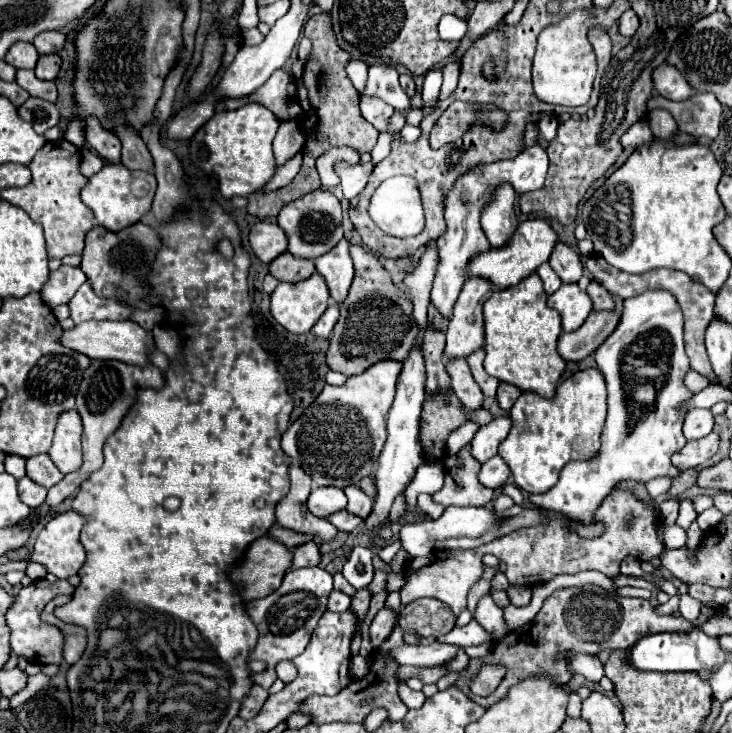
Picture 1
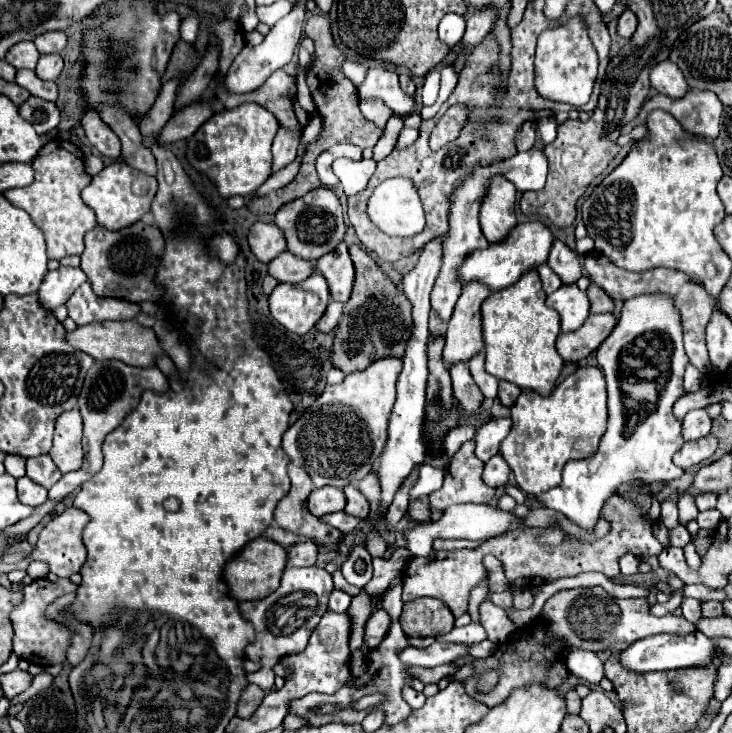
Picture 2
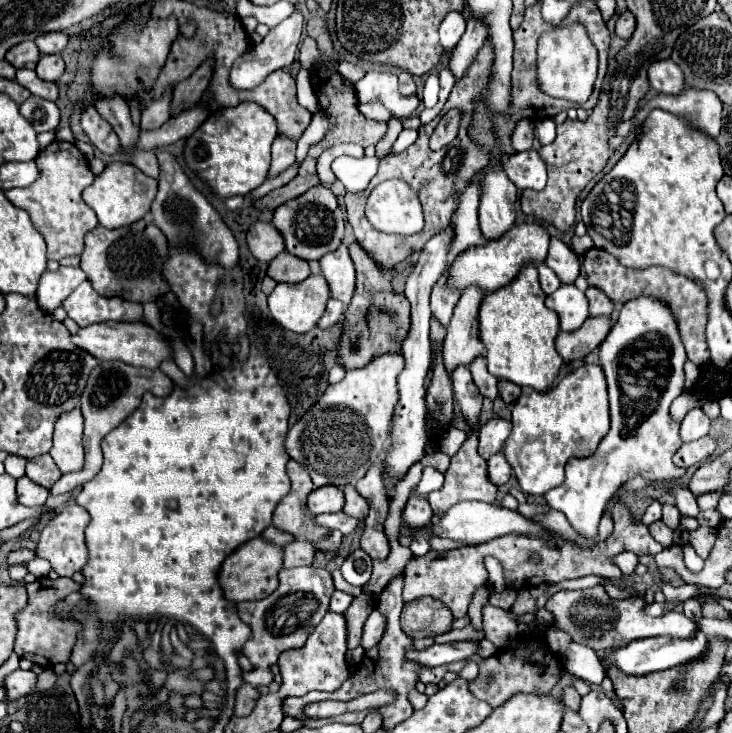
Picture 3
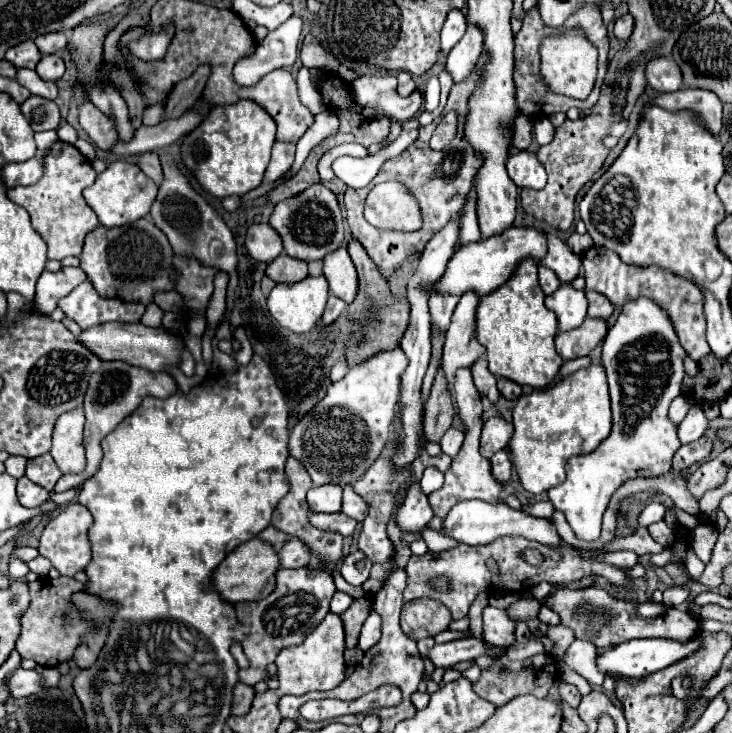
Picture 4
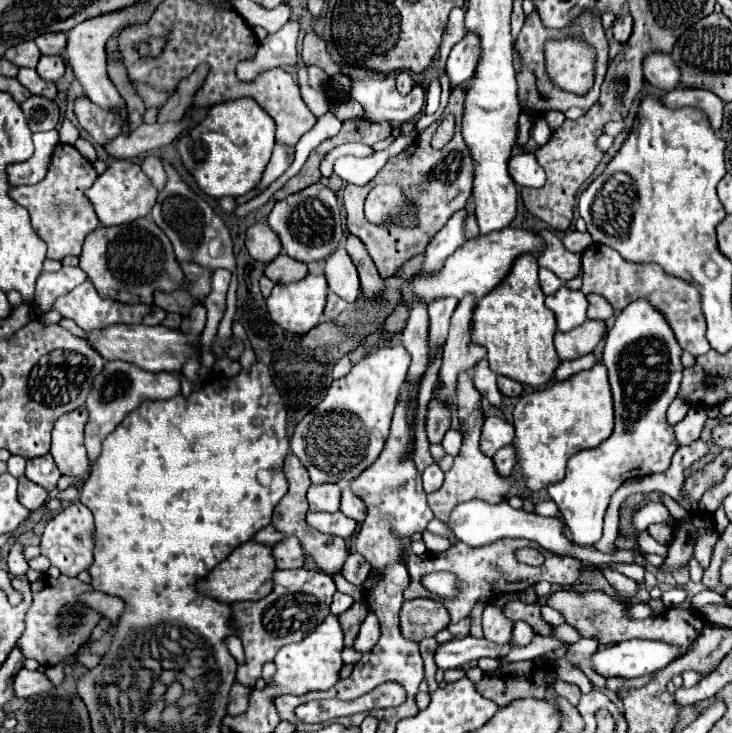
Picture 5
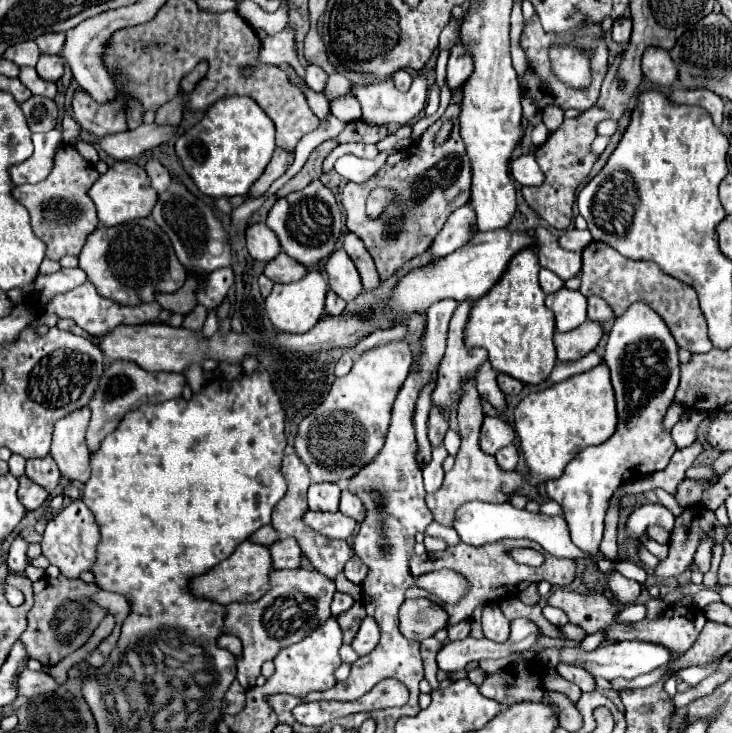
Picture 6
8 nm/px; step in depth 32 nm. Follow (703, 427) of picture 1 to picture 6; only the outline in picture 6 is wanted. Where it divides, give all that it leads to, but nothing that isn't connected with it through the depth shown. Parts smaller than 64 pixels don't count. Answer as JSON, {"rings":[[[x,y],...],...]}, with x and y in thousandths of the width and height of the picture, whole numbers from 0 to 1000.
{"rings":[[[941,559],[941,568],[943,573],[940,573],[940,578],[923,578],[918,584],[918,603],[921,603],[921,608],[926,614],[943,608],[951,600],[951,587],[954,587],[956,576],[967,569],[967,565],[966,562]]]}

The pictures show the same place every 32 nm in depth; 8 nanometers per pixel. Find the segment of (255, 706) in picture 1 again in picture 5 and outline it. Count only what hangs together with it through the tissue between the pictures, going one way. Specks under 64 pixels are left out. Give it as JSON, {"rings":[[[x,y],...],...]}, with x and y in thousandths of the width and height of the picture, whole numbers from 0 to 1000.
{"rings":[[[328,930],[325,936],[317,936],[314,947],[311,947],[311,974],[322,977],[328,971],[333,971],[333,966],[339,966],[339,944],[342,939],[333,939]]]}

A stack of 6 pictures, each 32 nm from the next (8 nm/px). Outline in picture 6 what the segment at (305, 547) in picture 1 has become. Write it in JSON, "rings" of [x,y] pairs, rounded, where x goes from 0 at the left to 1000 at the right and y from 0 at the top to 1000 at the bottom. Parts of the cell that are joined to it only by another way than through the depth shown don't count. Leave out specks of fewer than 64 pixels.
{"rings":[[[402,734],[377,737],[366,750],[372,756],[374,775],[407,775],[410,761],[413,761],[413,750],[407,748],[407,739]]]}

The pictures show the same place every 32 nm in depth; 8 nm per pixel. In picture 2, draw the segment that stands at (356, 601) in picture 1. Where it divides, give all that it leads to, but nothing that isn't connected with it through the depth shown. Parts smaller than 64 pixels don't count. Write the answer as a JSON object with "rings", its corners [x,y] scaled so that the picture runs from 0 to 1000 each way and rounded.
{"rings":[[[495,805],[489,813],[481,816],[481,824],[475,829],[475,840],[478,840],[478,851],[481,851],[477,884],[481,889],[495,881],[495,859],[497,859],[497,851],[505,838],[508,838],[508,816]]]}

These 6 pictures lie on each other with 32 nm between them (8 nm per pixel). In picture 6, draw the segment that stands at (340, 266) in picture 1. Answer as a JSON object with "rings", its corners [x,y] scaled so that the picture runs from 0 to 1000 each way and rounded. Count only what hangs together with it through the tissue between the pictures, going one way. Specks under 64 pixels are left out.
{"rings":[[[459,341],[454,349],[448,349],[445,371],[451,374],[451,393],[473,412],[481,412],[489,401],[497,398],[489,368],[470,341]]]}

